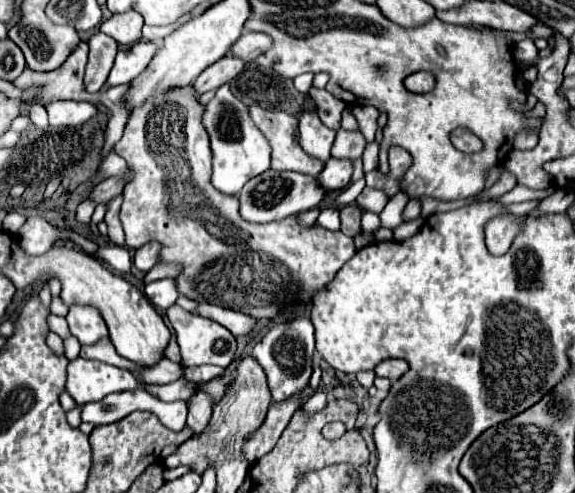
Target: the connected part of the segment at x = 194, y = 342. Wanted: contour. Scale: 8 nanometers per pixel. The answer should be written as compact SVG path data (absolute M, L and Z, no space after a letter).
M171 306L167 310L167 318L171 320L171 326L177 332L177 342L181 346L181 356L183 356L183 366L201 366L201 364L217 364L227 368L237 352L237 340L235 336L223 328L221 324L217 324L215 320L191 314L187 310L183 310L181 306Z

